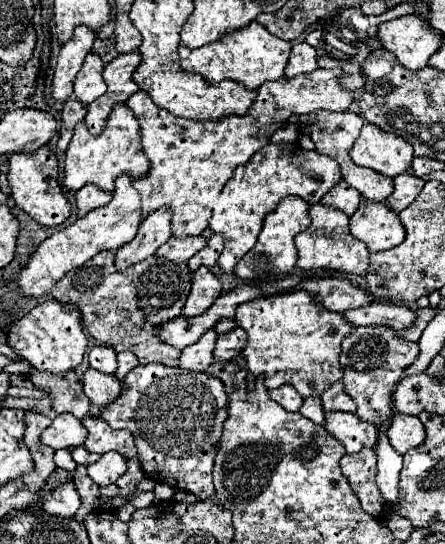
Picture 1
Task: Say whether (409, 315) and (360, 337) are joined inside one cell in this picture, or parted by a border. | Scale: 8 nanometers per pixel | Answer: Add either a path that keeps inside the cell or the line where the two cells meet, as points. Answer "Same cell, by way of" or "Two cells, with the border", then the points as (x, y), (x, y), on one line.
Two cells, with the border (354, 327), (362, 325), (381, 325), (393, 327), (396, 331)

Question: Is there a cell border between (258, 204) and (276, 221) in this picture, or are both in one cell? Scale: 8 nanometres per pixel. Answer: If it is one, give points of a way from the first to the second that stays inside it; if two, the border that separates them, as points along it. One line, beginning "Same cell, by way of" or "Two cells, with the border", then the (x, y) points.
Two cells, with the border (233, 275), (235, 266), (257, 243), (257, 238), (261, 233), (265, 218), (277, 208), (283, 198), (298, 196), (310, 205)

